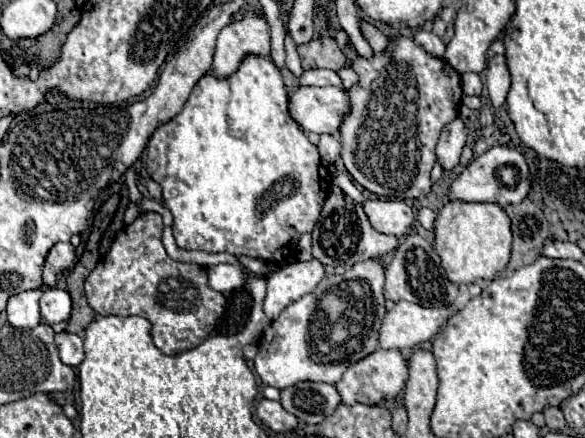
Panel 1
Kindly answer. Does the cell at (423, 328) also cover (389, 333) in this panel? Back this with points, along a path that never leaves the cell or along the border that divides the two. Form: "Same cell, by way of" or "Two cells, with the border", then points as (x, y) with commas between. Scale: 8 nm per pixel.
Same cell, by way of (405, 341)

